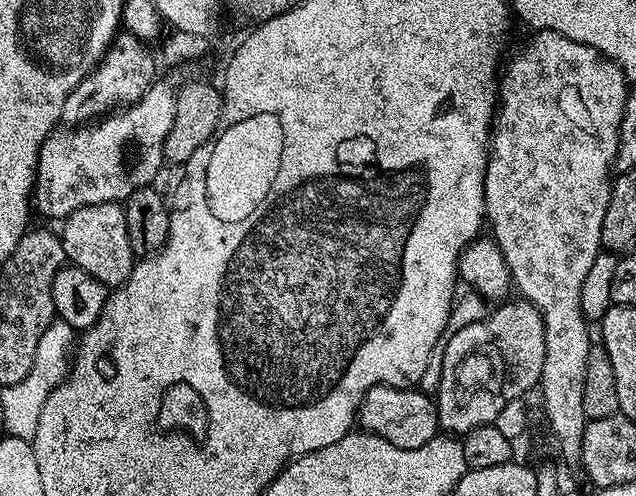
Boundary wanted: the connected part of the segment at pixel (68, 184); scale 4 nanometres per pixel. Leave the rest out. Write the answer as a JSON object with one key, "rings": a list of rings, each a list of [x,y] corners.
{"rings":[[[162,79],[155,80],[150,88],[136,104],[119,108],[93,123],[74,127],[71,133],[55,131],[50,138],[40,147],[38,156],[38,168],[32,194],[32,205],[46,217],[58,217],[65,219],[85,205],[96,203],[112,203],[117,201],[124,203],[137,189],[144,189],[155,184],[154,176],[164,166],[162,148],[168,131],[172,131],[172,123],[176,115],[176,103],[178,95],[175,86],[170,86]]]}

